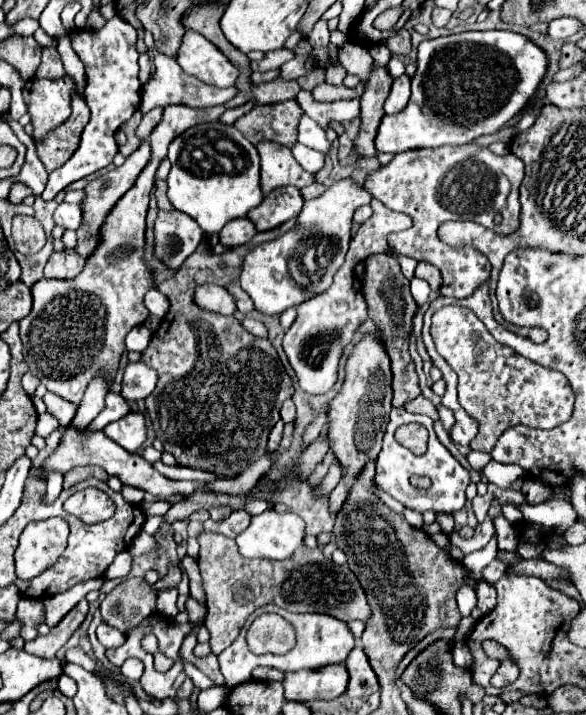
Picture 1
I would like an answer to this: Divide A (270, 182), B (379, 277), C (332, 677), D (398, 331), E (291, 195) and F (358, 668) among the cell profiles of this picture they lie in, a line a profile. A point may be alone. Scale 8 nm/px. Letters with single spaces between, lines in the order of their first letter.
A
B D
C
E
F

